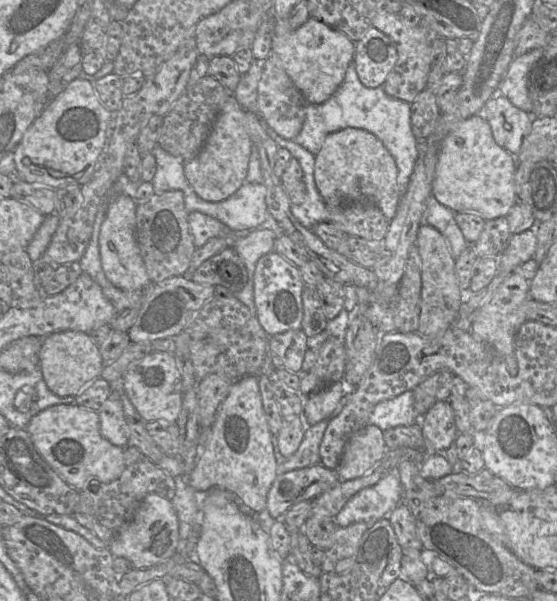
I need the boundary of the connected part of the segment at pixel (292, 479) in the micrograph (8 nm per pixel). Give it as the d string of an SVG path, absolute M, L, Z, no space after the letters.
M320 463L278 474L268 494L266 510L274 519L281 519L294 504L313 500L339 482L335 470Z

